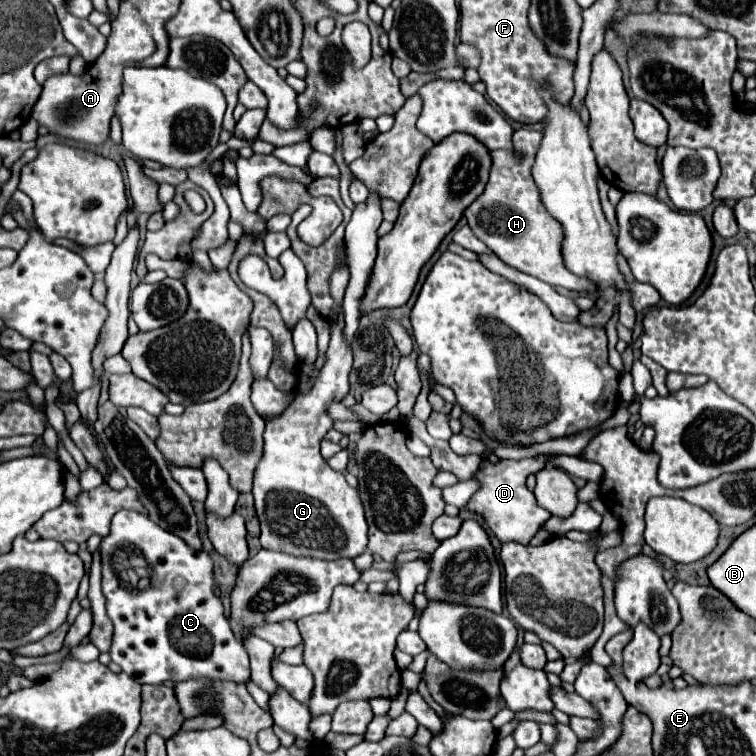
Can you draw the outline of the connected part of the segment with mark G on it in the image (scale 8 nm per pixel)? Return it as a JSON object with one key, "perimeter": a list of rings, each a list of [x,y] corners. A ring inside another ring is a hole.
{"perimeter":[[[344,260],[344,268],[340,266],[332,272],[330,280],[330,292],[336,300],[336,314],[330,320],[332,338],[326,350],[326,362],[314,382],[314,388],[308,394],[298,394],[282,416],[266,424],[264,454],[254,472],[252,488],[254,506],[262,528],[262,548],[318,560],[356,558],[366,552],[368,544],[368,524],[358,492],[346,482],[344,474],[332,470],[320,454],[320,440],[334,426],[334,420],[326,408],[332,402],[342,402],[350,390],[348,374],[352,370],[352,352],[342,338],[342,298],[346,284],[348,266]]]}

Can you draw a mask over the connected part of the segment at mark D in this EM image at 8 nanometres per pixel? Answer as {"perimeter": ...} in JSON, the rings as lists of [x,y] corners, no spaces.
{"perimeter":[[[544,454],[544,456],[524,458],[524,460],[500,460],[498,464],[492,464],[488,460],[482,462],[476,474],[476,478],[482,482],[482,488],[472,496],[472,500],[468,502],[468,508],[486,520],[486,524],[498,536],[500,542],[528,544],[532,536],[538,532],[540,528],[538,524],[550,518],[550,512],[546,508],[540,508],[532,492],[526,488],[526,478],[542,470],[552,456],[554,454]]]}

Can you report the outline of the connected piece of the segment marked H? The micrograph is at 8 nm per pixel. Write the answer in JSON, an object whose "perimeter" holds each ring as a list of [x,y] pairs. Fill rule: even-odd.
{"perimeter":[[[520,128],[514,132],[512,150],[494,150],[492,152],[492,172],[486,184],[486,190],[464,210],[468,226],[472,232],[506,264],[512,268],[536,276],[542,282],[552,286],[562,286],[566,290],[594,290],[596,286],[572,274],[562,260],[562,228],[560,222],[552,220],[546,208],[540,202],[540,192],[532,180],[532,164],[536,150],[540,146],[542,132]],[[516,150],[520,156],[516,156]]]}

